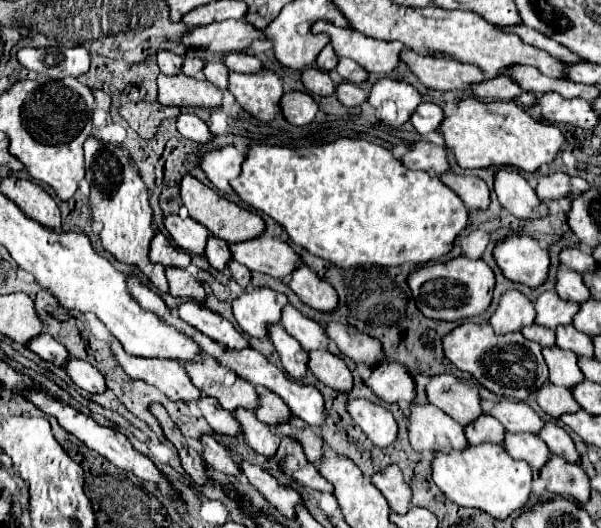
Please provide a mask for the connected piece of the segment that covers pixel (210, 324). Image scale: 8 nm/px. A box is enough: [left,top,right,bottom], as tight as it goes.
[179,302,249,350]

